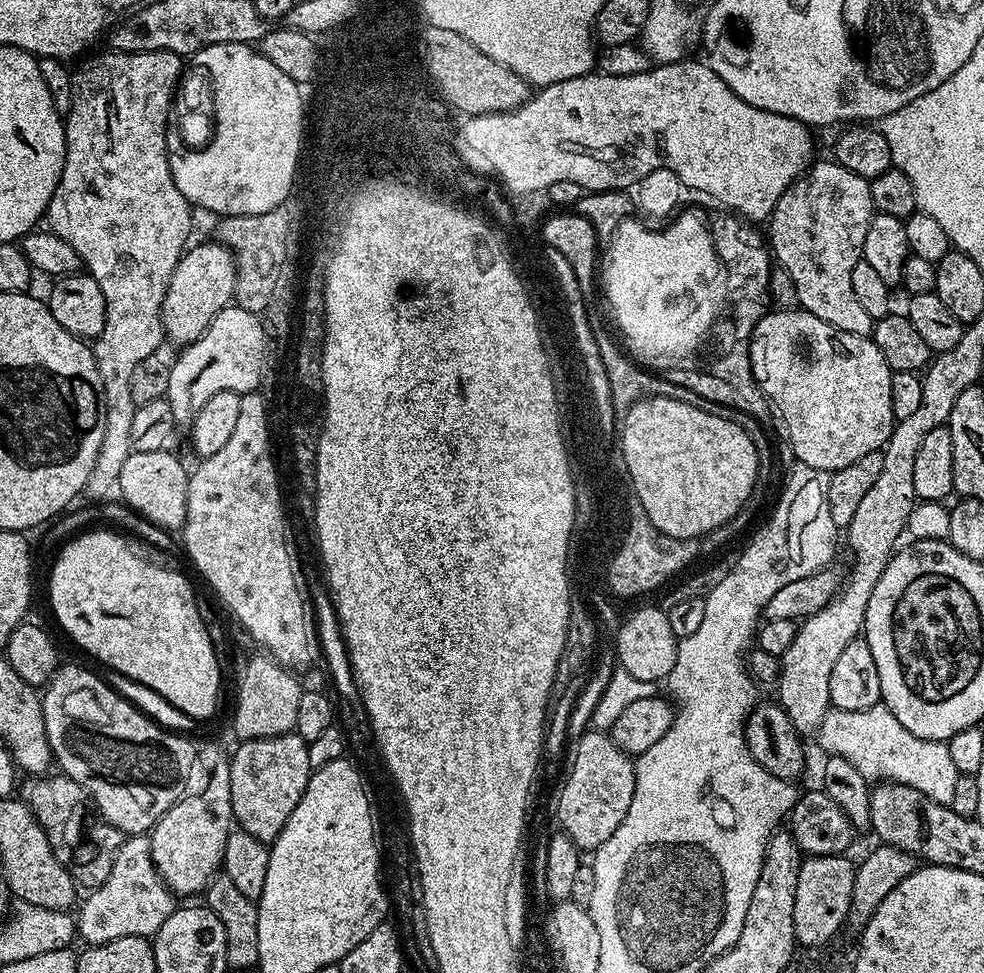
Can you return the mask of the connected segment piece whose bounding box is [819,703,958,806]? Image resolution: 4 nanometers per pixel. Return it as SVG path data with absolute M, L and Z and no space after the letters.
M883 703L875 704L872 716L852 716L854 710L835 709L836 724L827 722L822 726L823 737L819 743L828 756L841 756L868 776L896 776L894 783L905 781L910 787L916 787L924 796L940 805L948 806L958 775L954 762L950 762L950 750L947 743L936 740L923 740L915 736L907 724L898 722L891 709L880 712Z

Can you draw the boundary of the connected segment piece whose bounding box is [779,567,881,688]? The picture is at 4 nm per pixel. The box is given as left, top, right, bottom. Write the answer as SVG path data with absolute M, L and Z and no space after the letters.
M879 567L860 568L854 572L850 586L842 590L844 608L830 606L825 609L824 616L807 619L789 646L789 650L781 657L779 677L784 680L800 680L800 688L808 680L824 680L824 688L829 688L830 674L842 650L855 639L864 624L864 610L870 600L871 592L881 573Z

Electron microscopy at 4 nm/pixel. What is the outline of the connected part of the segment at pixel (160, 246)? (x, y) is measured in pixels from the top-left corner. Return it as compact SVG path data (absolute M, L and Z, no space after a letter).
M115 51L104 52L105 56L96 56L88 60L80 69L74 72L73 110L66 117L64 137L68 145L64 155L64 169L60 175L58 186L54 190L52 200L48 204L46 224L55 235L61 236L64 243L75 250L81 261L88 264L87 271L98 282L104 296L112 296L110 300L136 300L136 302L124 302L126 306L136 306L136 332L156 332L154 344L165 343L164 323L160 321L160 311L164 305L164 295L168 289L168 283L172 281L172 275L176 269L176 263L186 251L189 243L188 235L194 231L191 222L193 205L188 203L178 190L177 177L172 176L172 168L168 165L168 111L172 108L172 95L177 95L178 85L182 80L182 60L179 55L168 51L134 52Z

